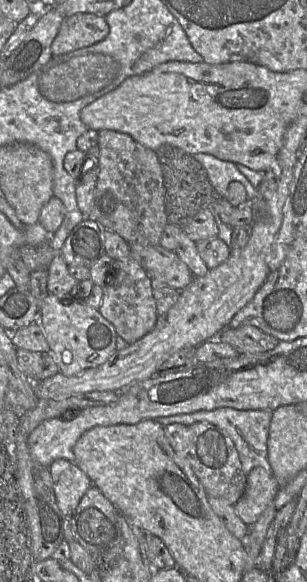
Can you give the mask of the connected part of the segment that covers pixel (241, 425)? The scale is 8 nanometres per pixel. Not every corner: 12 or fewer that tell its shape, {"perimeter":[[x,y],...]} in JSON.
{"perimeter":[[214,410],[158,417],[164,427],[207,422],[225,430],[243,473],[268,461],[272,411]]}

